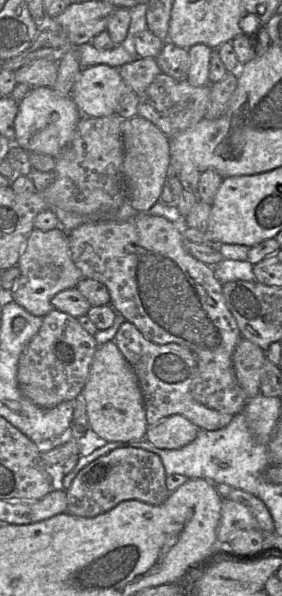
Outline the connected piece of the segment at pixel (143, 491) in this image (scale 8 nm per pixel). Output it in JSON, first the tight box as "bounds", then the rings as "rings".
{"bounds":[66,447,171,518],"rings":[[[134,447],[114,449],[78,473],[66,491],[68,500],[66,513],[86,518],[95,517],[127,500],[160,505],[171,493],[166,487],[166,477],[163,463],[157,454]]]}

